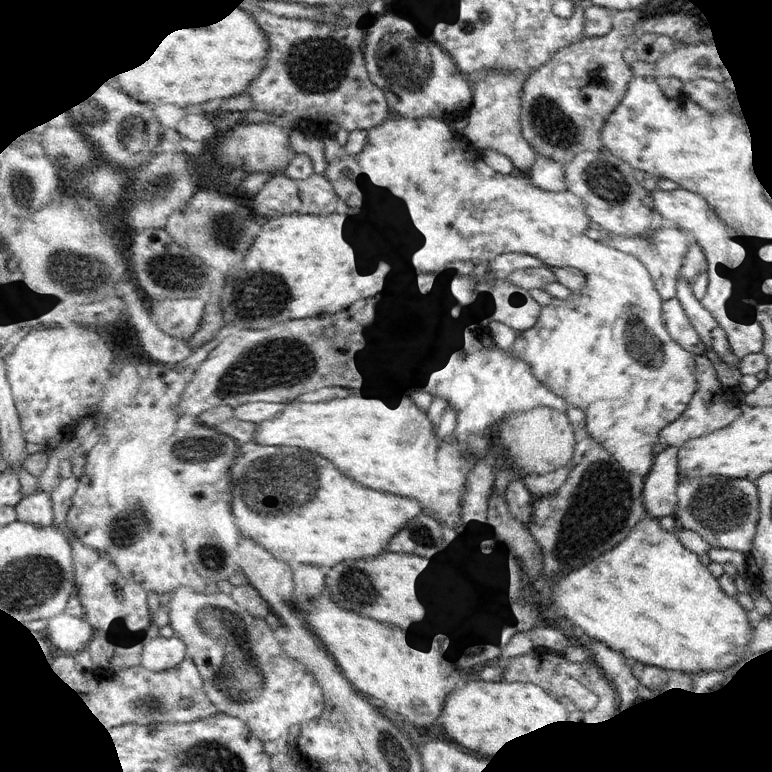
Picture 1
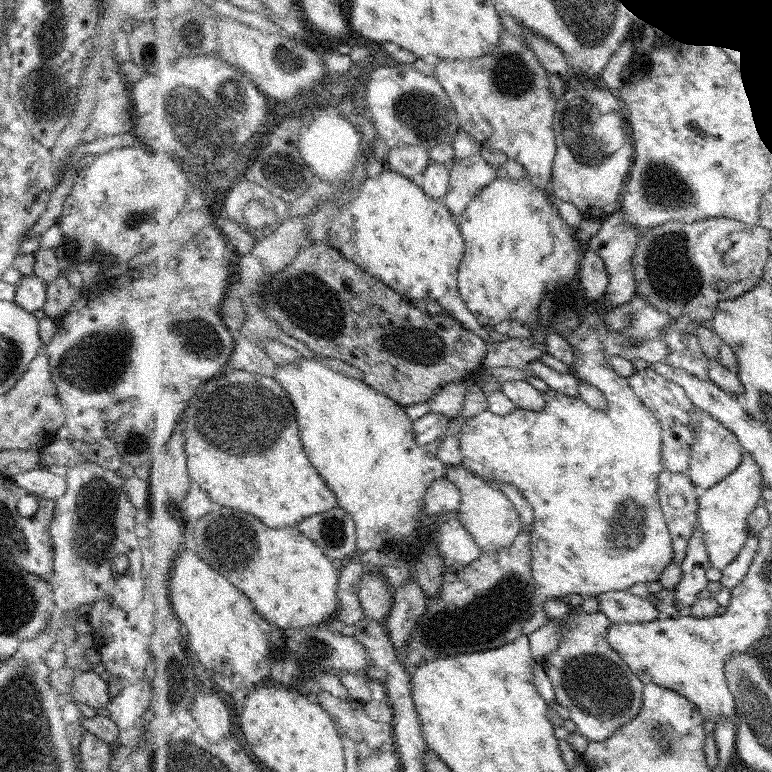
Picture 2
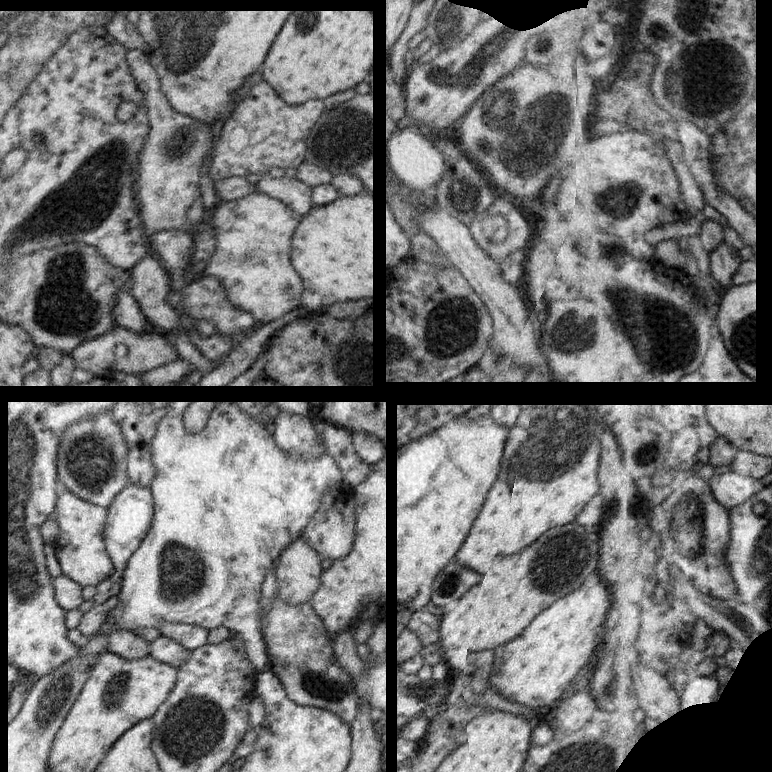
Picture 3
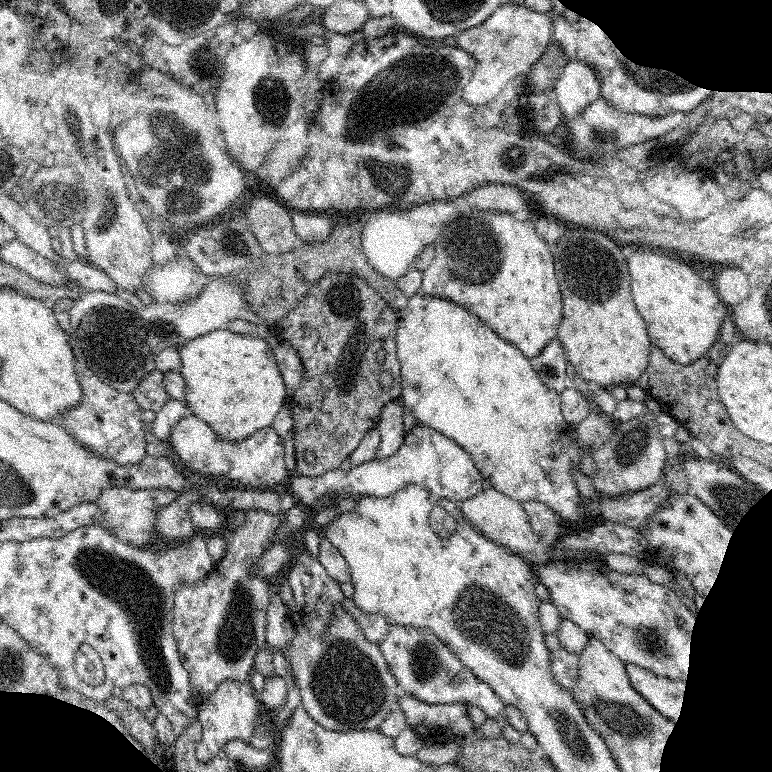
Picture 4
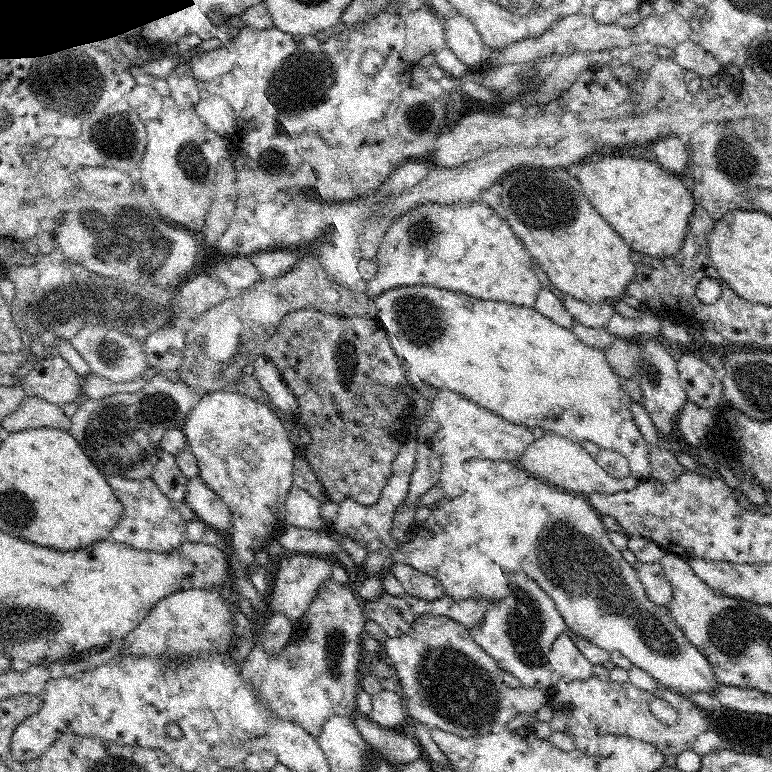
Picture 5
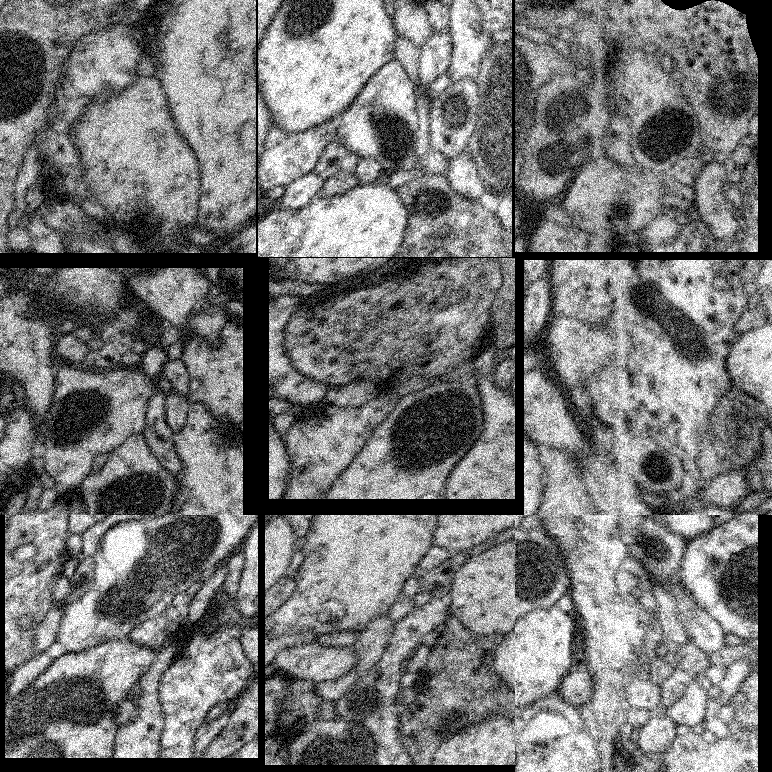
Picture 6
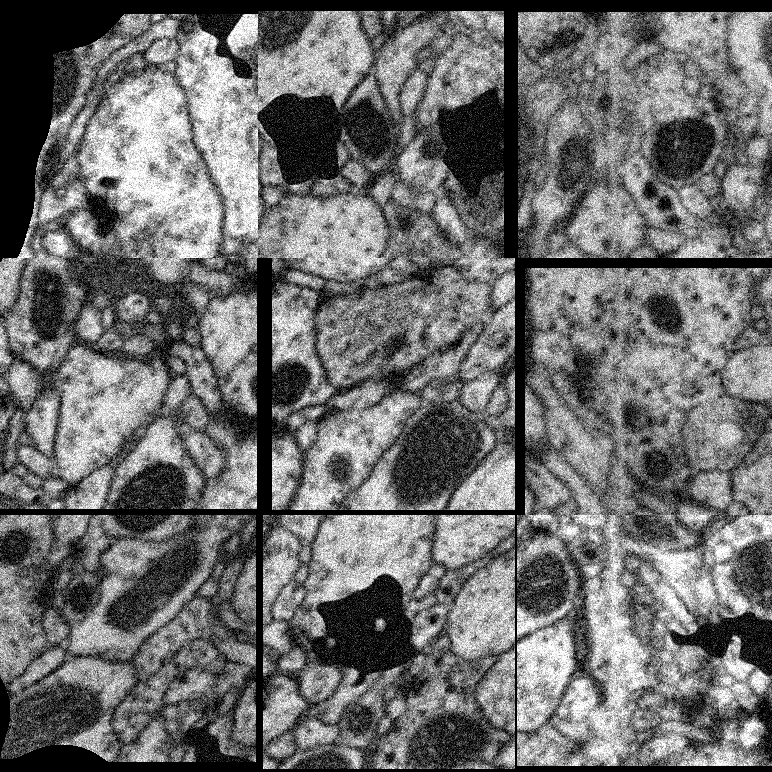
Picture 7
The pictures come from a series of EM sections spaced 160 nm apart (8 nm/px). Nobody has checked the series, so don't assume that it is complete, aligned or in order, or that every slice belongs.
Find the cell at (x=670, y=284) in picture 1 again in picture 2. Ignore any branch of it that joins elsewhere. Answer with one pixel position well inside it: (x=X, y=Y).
(x=668, y=403)

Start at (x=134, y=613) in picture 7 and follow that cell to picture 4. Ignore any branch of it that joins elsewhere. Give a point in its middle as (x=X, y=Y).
(x=399, y=566)

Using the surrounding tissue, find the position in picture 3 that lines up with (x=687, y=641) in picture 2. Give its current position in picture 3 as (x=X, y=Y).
(x=104, y=671)

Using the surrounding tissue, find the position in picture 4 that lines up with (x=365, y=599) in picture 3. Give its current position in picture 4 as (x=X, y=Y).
(x=526, y=448)

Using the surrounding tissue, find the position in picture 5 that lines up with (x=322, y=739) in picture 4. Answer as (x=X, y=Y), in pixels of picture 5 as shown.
(x=457, y=747)

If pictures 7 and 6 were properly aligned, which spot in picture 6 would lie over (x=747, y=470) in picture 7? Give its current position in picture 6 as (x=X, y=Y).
(x=752, y=475)

